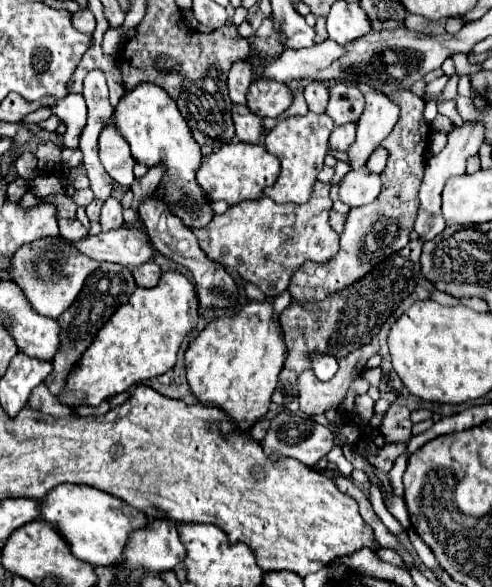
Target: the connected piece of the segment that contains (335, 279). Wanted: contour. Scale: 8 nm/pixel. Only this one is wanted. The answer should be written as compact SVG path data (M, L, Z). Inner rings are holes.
M400 91L392 93L390 99L400 107L400 119L394 125L392 133L382 141L382 147L388 149L388 165L382 171L382 193L376 203L350 209L346 227L340 235L340 251L332 257L332 263L328 263L328 267L304 263L304 267L296 271L288 287L292 301L296 303L316 303L320 299L332 297L344 287L350 287L360 281L380 261L404 249L410 241L414 219L420 207L418 187L422 183L424 153L428 149L428 137L432 133L432 127L422 117L424 101L418 95L414 95L412 91Z

